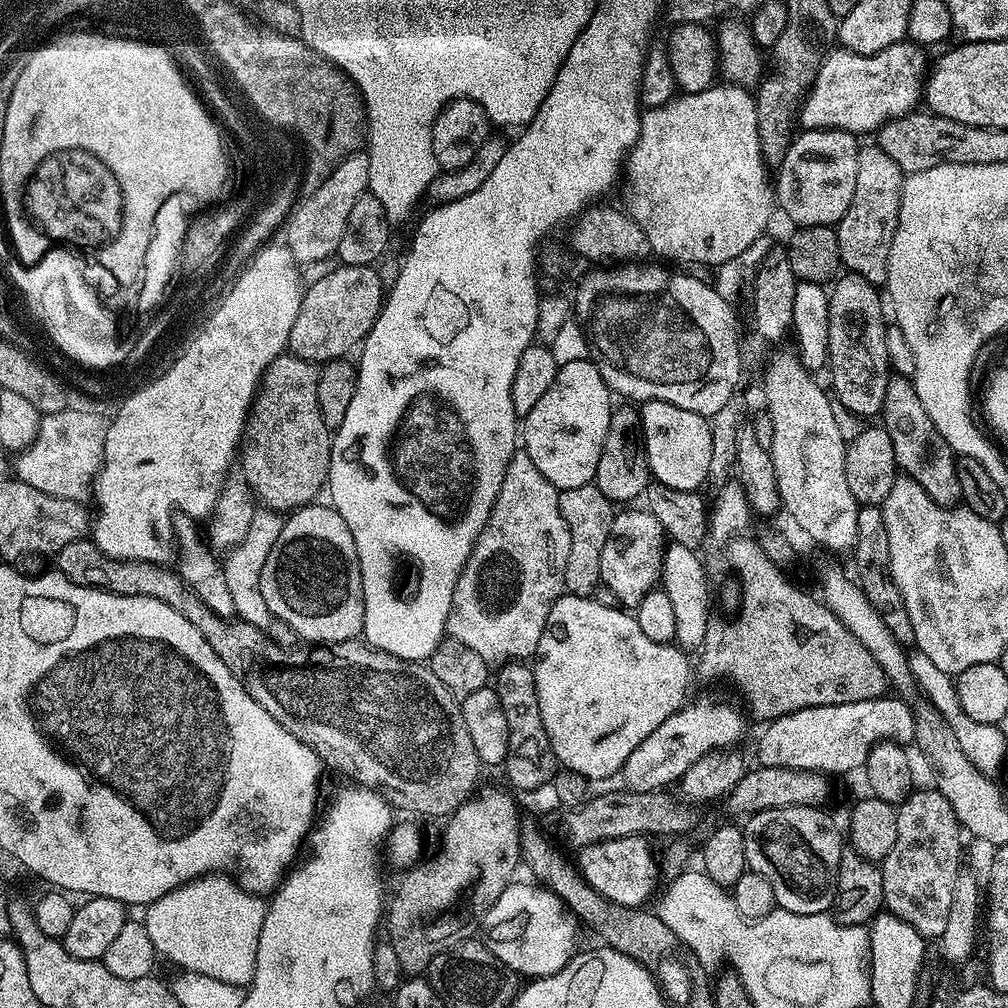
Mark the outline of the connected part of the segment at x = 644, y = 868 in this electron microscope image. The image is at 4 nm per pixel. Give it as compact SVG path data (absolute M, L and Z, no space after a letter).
M627 836L581 848L578 852L580 874L595 892L610 903L621 904L624 908L640 908L656 886L656 872L658 876L658 860L652 857L652 848L648 844L651 843L645 837Z

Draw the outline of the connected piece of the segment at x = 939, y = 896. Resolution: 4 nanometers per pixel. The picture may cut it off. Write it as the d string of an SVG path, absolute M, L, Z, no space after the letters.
M936 788L915 789L897 807L897 841L881 861L885 909L918 930L926 940L939 939L946 930L954 885L962 870L963 831L950 802Z

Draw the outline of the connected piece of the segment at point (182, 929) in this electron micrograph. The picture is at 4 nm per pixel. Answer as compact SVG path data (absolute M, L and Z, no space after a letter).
M209 874L207 876L199 876L197 880L187 880L181 888L170 890L170 894L166 894L162 898L158 898L150 905L147 905L145 916L142 916L142 923L146 934L150 934L150 942L154 942L154 950L157 957L169 960L172 964L177 964L177 969L185 972L197 972L204 974L209 978L216 978L221 982L228 982L231 986L247 989L251 985L254 978L254 970L258 962L258 938L262 934L262 922L264 921L264 914L266 911L266 904L263 899L255 892L248 892L241 884L237 884L231 876L227 874Z

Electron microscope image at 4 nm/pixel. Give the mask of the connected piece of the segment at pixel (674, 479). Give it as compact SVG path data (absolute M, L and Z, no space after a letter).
M661 400L643 401L639 413L640 428L644 432L644 449L648 455L648 471L655 483L687 492L703 489L710 470L709 421L690 410L682 410L682 406Z

